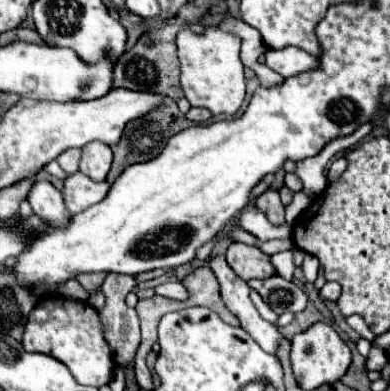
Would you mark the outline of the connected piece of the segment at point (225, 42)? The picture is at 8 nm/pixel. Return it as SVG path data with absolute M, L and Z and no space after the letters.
M189 24L177 34L177 52L181 62L181 86L191 106L201 106L213 114L235 114L245 98L245 76L239 58L241 38L223 32L219 26L203 26L203 32L191 32Z

